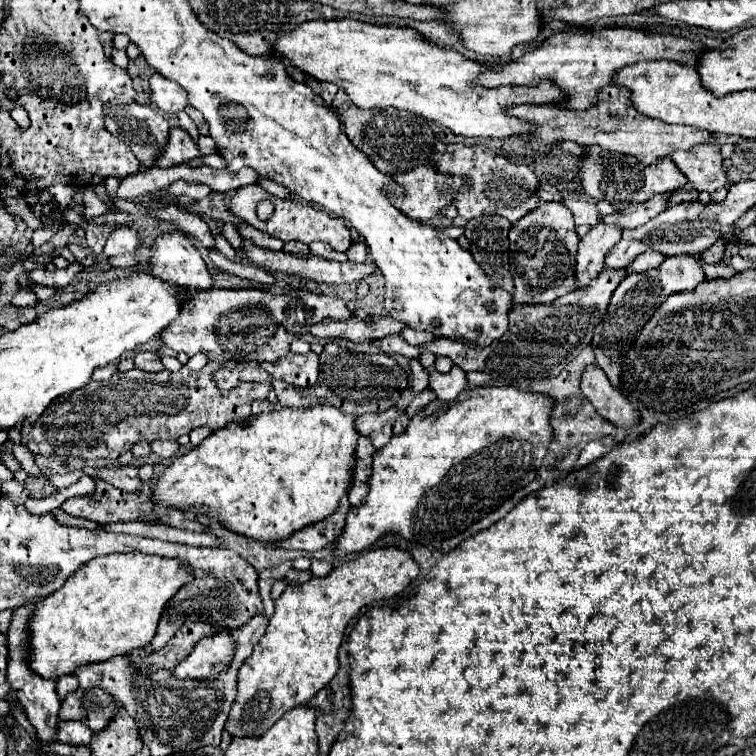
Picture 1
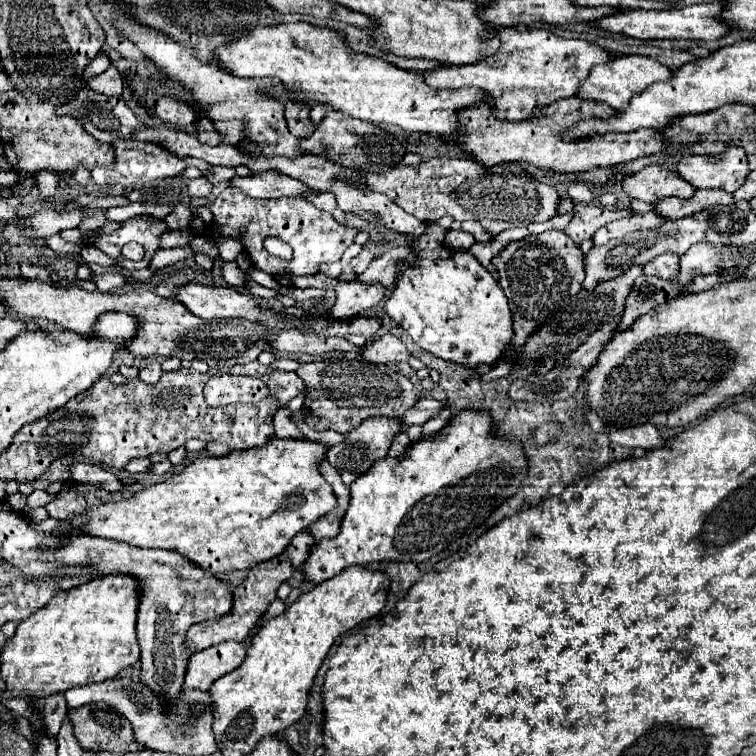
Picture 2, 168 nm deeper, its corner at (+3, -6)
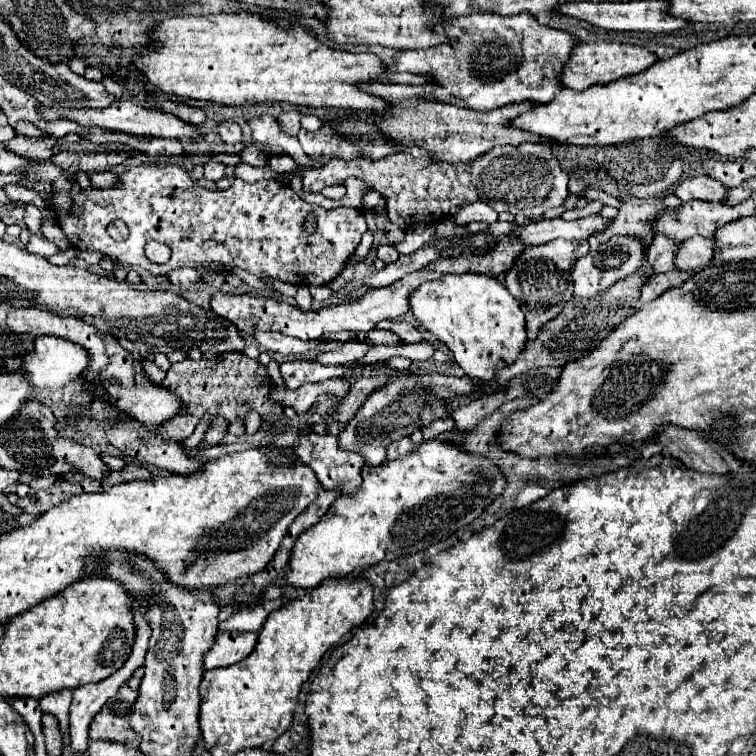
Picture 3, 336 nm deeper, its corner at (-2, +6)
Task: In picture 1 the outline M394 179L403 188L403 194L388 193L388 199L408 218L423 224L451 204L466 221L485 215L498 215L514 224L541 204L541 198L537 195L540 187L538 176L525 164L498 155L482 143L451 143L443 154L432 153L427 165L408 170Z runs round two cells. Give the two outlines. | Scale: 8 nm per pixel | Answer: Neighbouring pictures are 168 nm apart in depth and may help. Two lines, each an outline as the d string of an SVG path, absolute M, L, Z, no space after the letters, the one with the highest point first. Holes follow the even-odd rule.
M451 143L443 154L432 153L427 165L433 165L440 174L464 179L463 189L458 190L451 204L466 221L485 215L498 215L514 224L541 204L541 198L537 195L540 187L538 176L525 164L496 154L485 144Z
M422 165L408 170L402 175L395 176L395 182L403 188L401 196L388 193L388 199L395 208L404 213L408 218L425 224L430 219L436 217L440 210L450 206L458 190L463 189L464 179L460 176L450 176L440 174L433 165Z

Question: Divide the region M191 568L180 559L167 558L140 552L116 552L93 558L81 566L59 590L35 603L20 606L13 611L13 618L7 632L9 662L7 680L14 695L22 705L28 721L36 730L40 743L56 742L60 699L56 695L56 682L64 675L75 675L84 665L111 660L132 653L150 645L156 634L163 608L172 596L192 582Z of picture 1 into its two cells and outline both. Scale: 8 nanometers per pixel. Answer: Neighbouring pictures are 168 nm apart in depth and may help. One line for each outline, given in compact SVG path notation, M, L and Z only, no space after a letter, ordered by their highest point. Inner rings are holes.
M116 552L93 558L81 566L59 590L36 602L28 620L28 666L32 673L48 681L55 681L64 675L75 675L84 665L111 660L132 653L150 645L156 634L163 608L172 596L192 582L191 568L180 559L167 558L140 552Z
M35 603L20 606L20 609L13 611L13 618L7 632L9 662L7 666L7 680L11 686L11 695L14 695L22 705L23 712L26 713L28 721L36 730L36 736L40 743L56 742L57 728L59 721L59 711L61 708L60 699L56 695L56 682L48 681L32 673L28 666L28 620L36 607Z

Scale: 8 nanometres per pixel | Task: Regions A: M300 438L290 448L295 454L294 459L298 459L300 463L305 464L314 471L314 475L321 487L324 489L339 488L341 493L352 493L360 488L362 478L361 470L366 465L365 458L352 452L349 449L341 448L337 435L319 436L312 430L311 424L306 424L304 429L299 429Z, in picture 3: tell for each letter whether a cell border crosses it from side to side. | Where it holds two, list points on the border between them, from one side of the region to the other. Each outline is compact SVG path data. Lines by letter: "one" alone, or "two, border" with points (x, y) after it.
A: one

